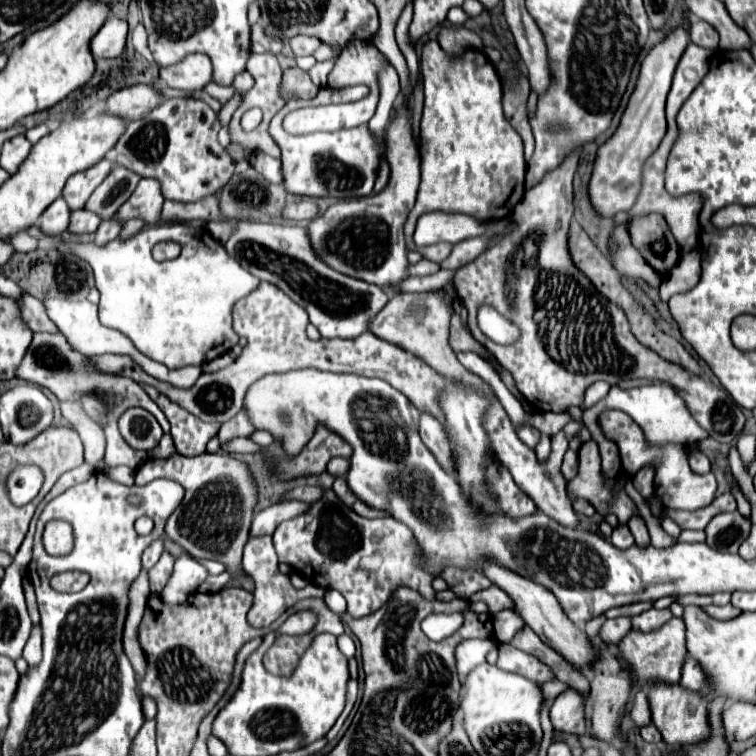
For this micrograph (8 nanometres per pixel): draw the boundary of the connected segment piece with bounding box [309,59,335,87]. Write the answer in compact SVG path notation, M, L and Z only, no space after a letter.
M329 59L329 61L325 61L325 63L315 65L315 67L309 71L311 81L313 81L317 87L325 87L325 79L327 79L329 71L333 69L333 65L335 65L335 59Z

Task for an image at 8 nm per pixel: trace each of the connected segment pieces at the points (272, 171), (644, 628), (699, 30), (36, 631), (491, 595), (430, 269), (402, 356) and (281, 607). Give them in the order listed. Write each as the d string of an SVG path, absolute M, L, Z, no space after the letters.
M253 153L249 157L249 163L271 183L281 183L281 161L273 159L265 153Z
M649 609L637 617L631 619L631 627L641 631L641 633L647 633L647 631L655 631L659 629L661 625L665 625L669 619L673 617L673 613L669 609Z
M693 19L693 23L691 23L691 41L705 47L705 49L711 49L711 51L719 49L717 31L709 23L705 23L701 19Z
M33 627L33 633L23 649L23 659L29 667L35 667L41 663L41 627Z
M491 585L489 589L479 591L479 593L475 593L475 595L471 597L471 601L477 601L477 599L479 599L479 601L485 601L491 611L501 611L501 609L513 607L511 597L509 597L503 589L499 589L497 585Z
M421 259L417 265L411 265L409 269L411 269L413 275L419 275L419 277L421 277L421 275L433 275L433 273L437 273L437 271L439 271L439 265L433 263L433 261Z
M261 281L261 285L251 291L245 299L239 299L233 307L233 329L247 339L247 345L243 347L243 353L235 359L235 363L227 369L221 369L211 375L201 375L197 383L183 391L173 389L171 385L165 385L163 381L157 381L155 377L149 377L143 369L137 369L129 357L121 355L93 355L87 357L91 365L97 367L97 371L105 375L123 375L139 385L151 385L159 393L165 393L171 401L181 405L191 415L199 417L207 423L225 423L231 417L235 417L243 409L243 397L249 389L249 385L257 379L261 379L267 373L281 373L291 369L303 369L303 367L315 367L321 371L333 371L333 373L355 373L365 377L379 377L385 379L389 385L399 389L407 399L421 411L431 417L435 417L445 427L445 415L441 409L441 391L447 387L445 379L431 369L425 361L415 357L413 353L379 339L375 335L361 335L355 339L319 339L311 341L305 335L305 327L309 323L307 311L297 305L293 299L289 299L277 285L269 281Z
M259 535L259 537L251 537L247 541L247 545L243 549L243 569L255 581L255 591L253 591L255 601L253 601L253 607L249 611L249 623L253 627L269 627L275 619L279 619L299 599L305 599L305 597L323 597L323 593L325 593L325 589L321 589L317 585L307 585L305 589L295 589L291 585L289 577L279 571L277 553L273 549L271 535Z

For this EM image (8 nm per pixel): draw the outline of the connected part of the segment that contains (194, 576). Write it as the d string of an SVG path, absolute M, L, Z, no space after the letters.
M183 555L175 561L173 575L169 577L165 589L161 591L163 601L167 603L183 603L191 593L197 591L197 587L205 581L207 571L203 565L193 561L189 555Z

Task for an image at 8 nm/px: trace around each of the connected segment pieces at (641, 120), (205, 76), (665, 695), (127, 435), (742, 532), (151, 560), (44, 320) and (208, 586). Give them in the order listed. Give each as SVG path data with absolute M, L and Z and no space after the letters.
M683 19L661 43L653 45L641 61L637 85L629 97L617 131L599 149L589 179L589 201L599 217L613 217L619 211L629 211L641 189L641 169L645 159L659 147L665 135L665 99L671 89L675 67L689 45L689 19Z
M201 53L189 55L175 65L161 67L159 79L165 81L167 87L171 89L181 89L181 91L203 89L211 81L211 61Z
M653 685L649 689L649 703L651 703L651 721L661 731L663 741L671 747L685 747L703 743L711 737L711 723L709 723L709 701L695 691L681 689L679 685Z
M131 407L119 417L119 431L133 449L143 451L151 451L163 435L157 419L141 407Z
M719 513L705 527L705 543L711 549L723 553L737 553L741 543L747 539L751 529L751 521L743 519L739 513Z
M161 539L153 541L153 543L145 549L145 553L143 553L143 567L145 567L145 569L153 567L153 565L159 561L159 557L161 557L163 551L165 551L165 549L163 549L163 541L161 541Z
M23 295L23 299L19 299L19 305L21 305L21 317L25 319L25 323L35 331L47 331L47 333L57 333L57 325L47 317L47 311L45 311L45 305L31 297L31 295Z
M227 572L221 573L221 575L217 575L217 577L213 577L209 583L203 583L201 587L199 587L199 591L219 591L219 589L223 589L227 583L229 583L229 575Z

